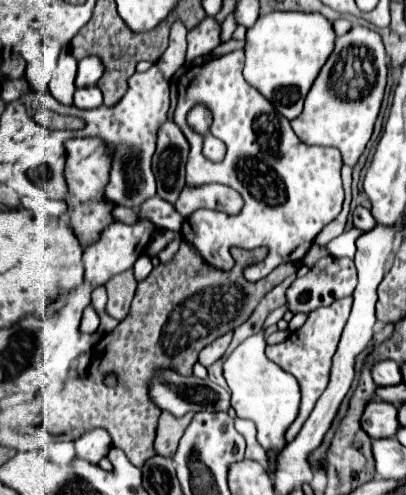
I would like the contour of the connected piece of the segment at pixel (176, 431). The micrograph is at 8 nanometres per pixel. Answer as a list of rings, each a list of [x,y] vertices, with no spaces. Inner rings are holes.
[[[162,412],[160,414],[160,422],[158,422],[158,430],[156,430],[156,440],[154,440],[154,448],[160,456],[174,456],[178,442],[184,434],[184,428],[190,424],[192,420],[192,412],[184,414],[182,418],[172,416],[170,412]]]

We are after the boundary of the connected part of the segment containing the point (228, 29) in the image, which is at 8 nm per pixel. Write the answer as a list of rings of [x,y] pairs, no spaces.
[[[233,12],[221,24],[221,41],[227,42],[228,40],[230,40],[236,28],[237,28],[237,24]]]

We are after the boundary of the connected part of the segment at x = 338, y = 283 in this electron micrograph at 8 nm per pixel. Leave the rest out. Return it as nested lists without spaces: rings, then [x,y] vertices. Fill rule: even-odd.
[[[324,256],[320,258],[306,276],[296,278],[290,288],[286,290],[286,304],[288,310],[298,314],[298,312],[312,312],[314,308],[320,306],[330,306],[334,300],[352,296],[356,288],[356,266],[352,258],[334,258],[334,256]]]

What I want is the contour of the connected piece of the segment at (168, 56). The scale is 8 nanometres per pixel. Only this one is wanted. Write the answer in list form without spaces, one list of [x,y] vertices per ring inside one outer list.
[[[176,20],[170,28],[170,46],[166,48],[166,52],[162,54],[162,58],[158,60],[160,70],[164,72],[166,78],[172,78],[176,70],[180,70],[184,66],[184,58],[186,58],[186,26]]]

